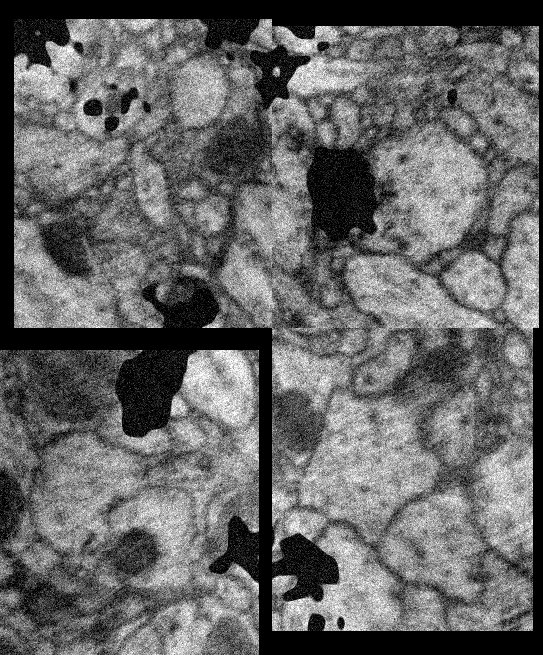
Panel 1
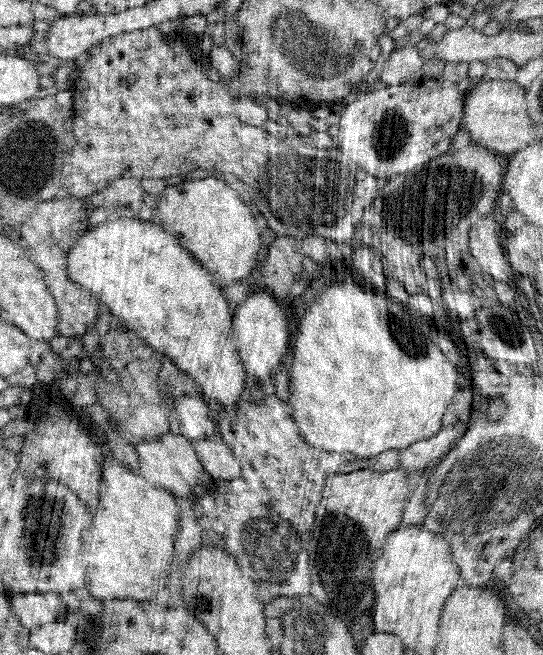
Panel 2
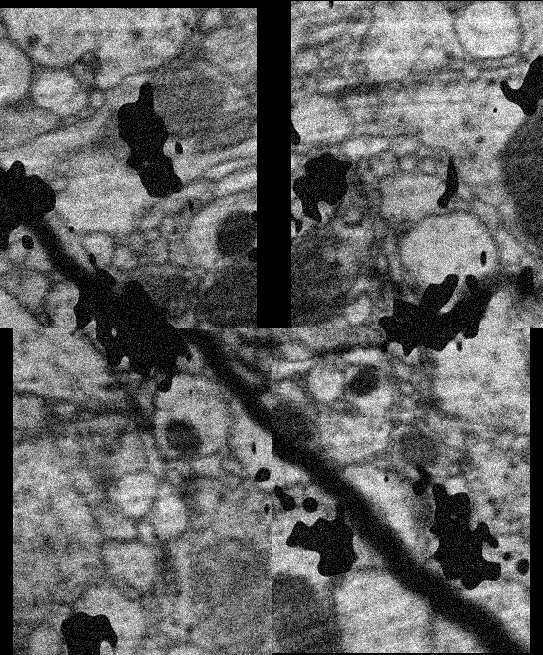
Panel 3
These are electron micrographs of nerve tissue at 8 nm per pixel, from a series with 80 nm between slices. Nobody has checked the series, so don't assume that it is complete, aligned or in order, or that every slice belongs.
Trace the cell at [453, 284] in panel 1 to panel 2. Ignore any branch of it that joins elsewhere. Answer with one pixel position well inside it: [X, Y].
[260, 333]

